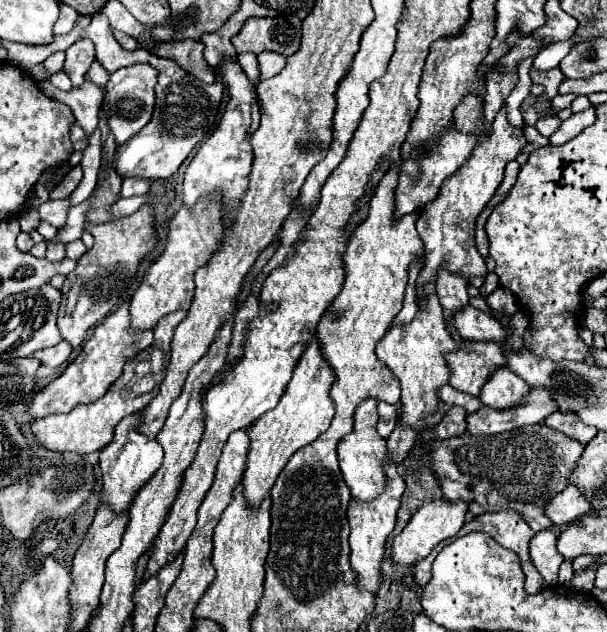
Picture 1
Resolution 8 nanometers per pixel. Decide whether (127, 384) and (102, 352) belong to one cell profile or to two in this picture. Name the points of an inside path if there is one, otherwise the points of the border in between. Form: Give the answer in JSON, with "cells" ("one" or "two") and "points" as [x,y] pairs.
{"cells":"two","points":[[92,404],[99,400],[99,398],[102,398],[107,393],[107,390],[121,377],[126,363],[135,359],[135,356],[138,356],[148,347]]}

